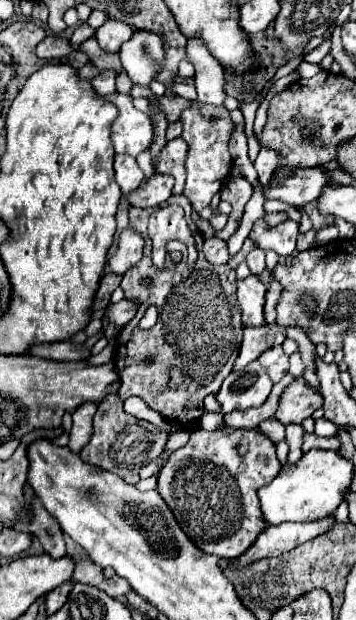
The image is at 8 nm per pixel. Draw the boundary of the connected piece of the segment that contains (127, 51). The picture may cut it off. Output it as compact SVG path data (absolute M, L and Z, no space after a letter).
M133 31L133 37L121 45L121 63L135 85L149 89L165 65L161 37L147 31Z

